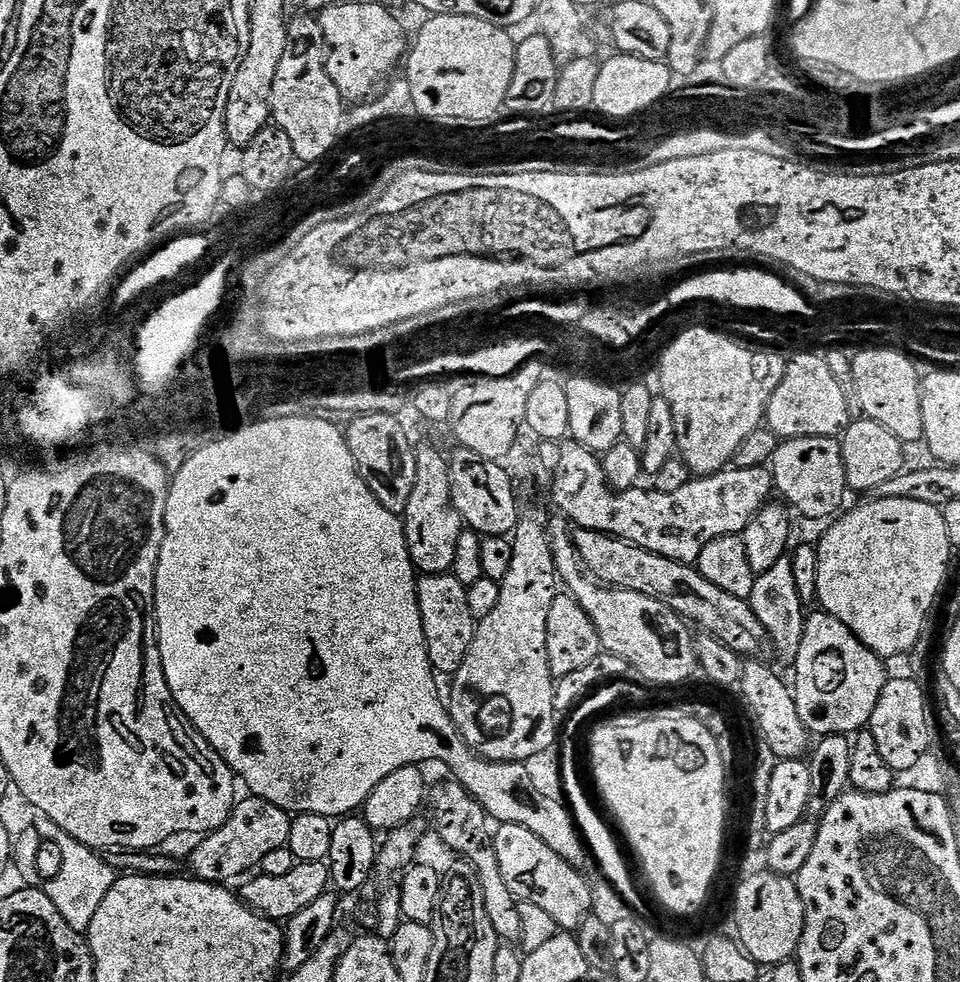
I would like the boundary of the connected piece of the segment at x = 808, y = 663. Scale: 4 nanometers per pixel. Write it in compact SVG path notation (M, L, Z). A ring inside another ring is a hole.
M816 610L804 622L802 646L794 665L794 695L798 718L813 737L855 734L865 727L878 706L878 698L888 683L885 661L871 652L845 624L828 612Z

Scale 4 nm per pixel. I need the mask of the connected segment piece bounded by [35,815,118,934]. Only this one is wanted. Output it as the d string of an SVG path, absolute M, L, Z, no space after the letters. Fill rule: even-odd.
M37 815L35 819L37 837L40 840L53 840L58 842L58 846L62 846L62 871L58 873L58 878L49 880L46 884L50 902L58 906L58 914L66 918L75 932L87 933L90 922L94 922L98 906L102 906L102 898L106 898L110 886L114 886L118 879L118 872L97 849L88 848L82 842L70 838L70 834L66 834L66 830L59 828L50 818Z

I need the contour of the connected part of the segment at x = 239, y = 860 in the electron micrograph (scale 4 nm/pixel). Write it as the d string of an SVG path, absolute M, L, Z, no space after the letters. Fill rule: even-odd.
M248 794L245 797L245 800L243 797L233 807L228 821L218 830L207 833L201 839L204 841L193 850L191 875L195 879L209 882L239 881L253 870L259 869L266 854L279 848L287 848L292 816L282 810L282 806L274 806L274 802L266 802L261 796Z

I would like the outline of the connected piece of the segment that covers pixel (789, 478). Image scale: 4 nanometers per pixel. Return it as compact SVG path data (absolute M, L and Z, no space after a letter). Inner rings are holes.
M807 436L780 441L772 455L770 471L775 491L784 495L783 503L793 513L801 512L808 520L828 522L845 507L844 495L849 495L850 489L840 445L841 441L834 436Z

